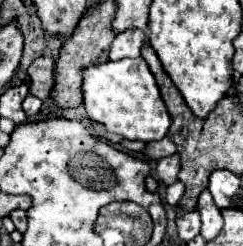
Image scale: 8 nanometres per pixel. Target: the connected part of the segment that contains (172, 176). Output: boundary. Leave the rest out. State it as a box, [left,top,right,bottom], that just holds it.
[156,153,180,185]

